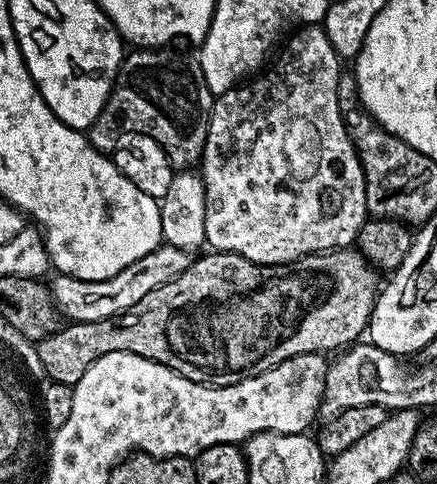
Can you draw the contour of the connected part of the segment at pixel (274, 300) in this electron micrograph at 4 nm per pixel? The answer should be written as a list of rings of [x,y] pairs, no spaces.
[[[356,248],[324,250],[322,254],[308,254],[294,262],[271,264],[270,266],[252,262],[238,254],[208,253],[203,255],[198,262],[197,259],[190,261],[188,268],[175,280],[155,288],[155,292],[147,292],[147,296],[143,296],[143,300],[139,300],[139,304],[132,306],[126,314],[119,314],[116,318],[108,318],[98,322],[69,322],[54,334],[48,335],[45,339],[36,343],[39,358],[43,362],[43,368],[45,369],[45,378],[49,382],[58,382],[59,384],[67,384],[74,387],[83,376],[83,372],[87,372],[87,368],[91,368],[91,364],[95,364],[95,360],[99,360],[99,356],[107,356],[107,352],[119,352],[122,350],[123,352],[135,352],[139,356],[155,360],[167,368],[187,376],[187,380],[195,380],[208,386],[230,386],[239,380],[247,380],[251,376],[259,376],[263,372],[283,364],[283,360],[291,360],[291,356],[303,356],[304,354],[328,355],[330,353],[329,350],[337,352],[342,348],[348,348],[360,339],[357,338],[360,334],[362,337],[369,329],[369,318],[373,315],[373,305],[377,302],[379,293],[379,281],[377,282],[379,274],[371,263],[361,255],[360,250]]]

